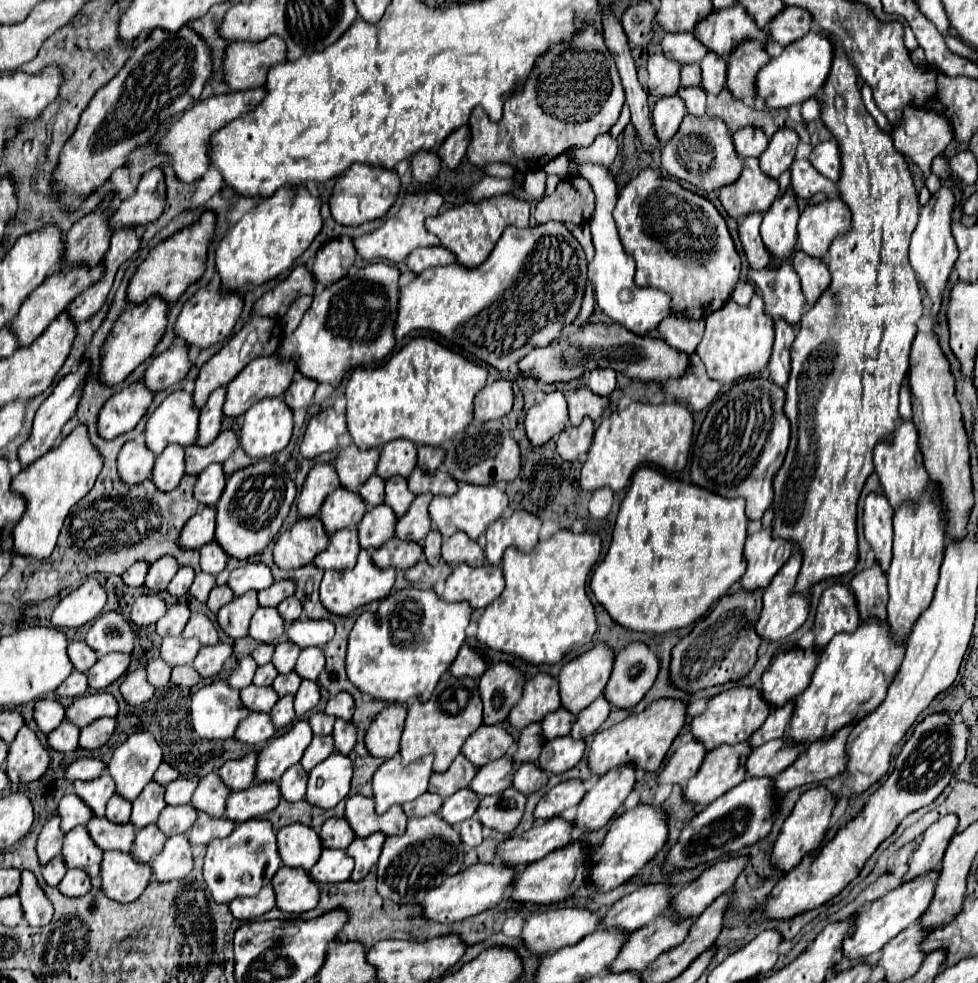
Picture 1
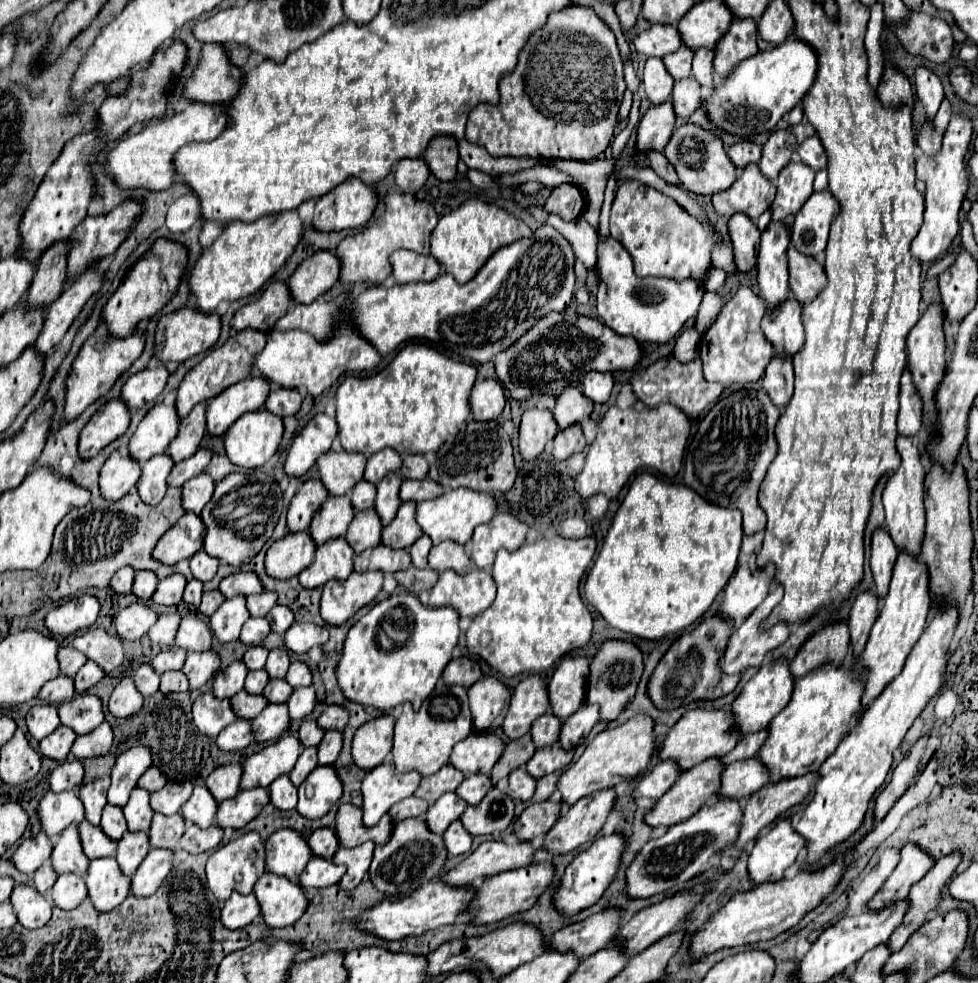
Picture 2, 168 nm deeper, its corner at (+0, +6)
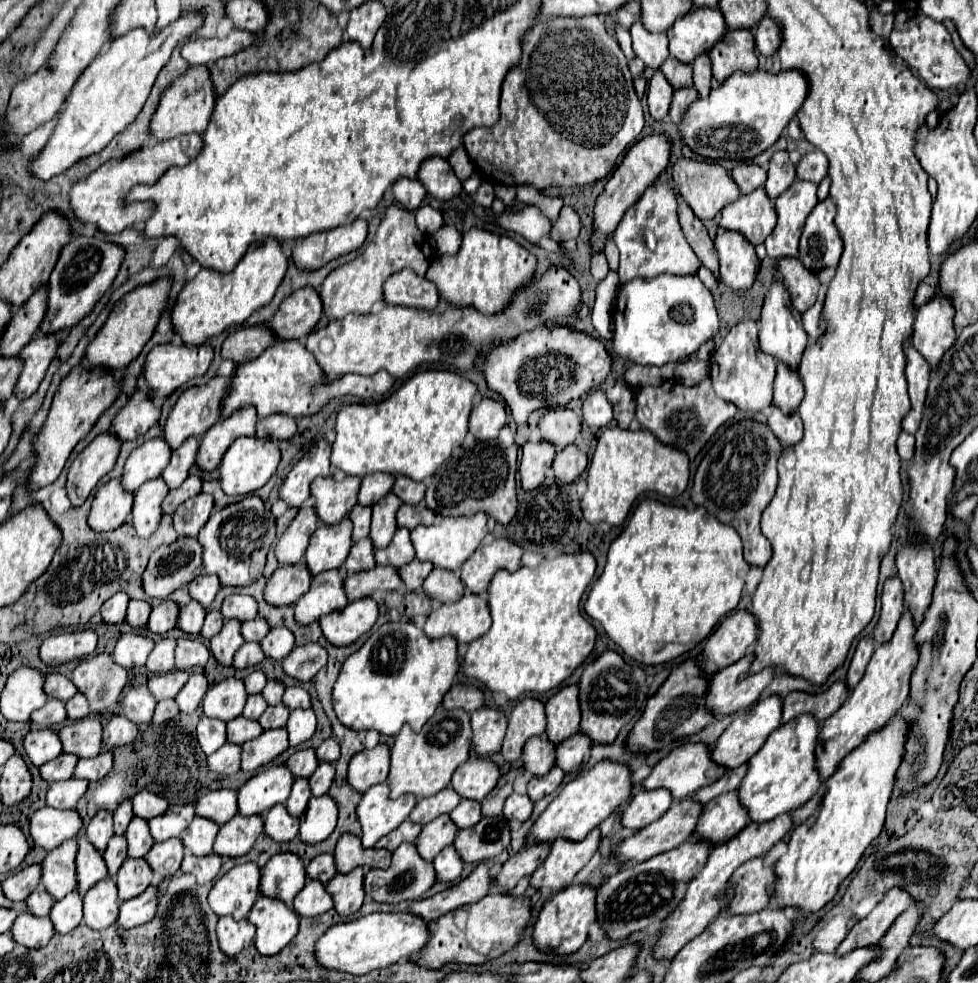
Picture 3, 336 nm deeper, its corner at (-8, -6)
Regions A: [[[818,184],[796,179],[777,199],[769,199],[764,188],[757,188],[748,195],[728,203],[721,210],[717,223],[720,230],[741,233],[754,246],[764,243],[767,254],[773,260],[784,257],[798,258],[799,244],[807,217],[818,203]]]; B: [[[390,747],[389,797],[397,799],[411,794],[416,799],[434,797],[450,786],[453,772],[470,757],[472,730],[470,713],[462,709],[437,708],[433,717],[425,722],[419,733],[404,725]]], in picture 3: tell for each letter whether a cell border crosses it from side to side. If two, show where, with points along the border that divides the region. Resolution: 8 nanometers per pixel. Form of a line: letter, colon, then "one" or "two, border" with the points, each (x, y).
A: two, border (773, 201), (773, 208), (776, 214), (775, 226), (764, 242)
B: one

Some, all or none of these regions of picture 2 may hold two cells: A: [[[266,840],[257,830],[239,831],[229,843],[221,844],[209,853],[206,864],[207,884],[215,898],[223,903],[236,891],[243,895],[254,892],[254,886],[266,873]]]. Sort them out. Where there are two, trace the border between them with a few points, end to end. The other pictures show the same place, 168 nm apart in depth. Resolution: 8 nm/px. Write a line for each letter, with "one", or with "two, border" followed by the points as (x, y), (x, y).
A: one

